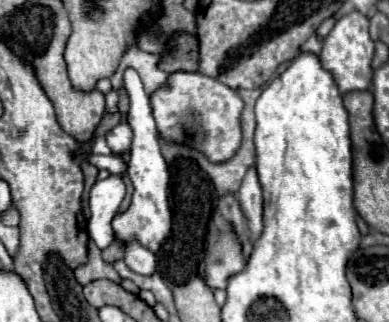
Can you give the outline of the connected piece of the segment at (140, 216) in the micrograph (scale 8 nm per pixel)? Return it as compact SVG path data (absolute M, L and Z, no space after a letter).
M126 68L124 72L124 86L130 96L130 110L128 110L128 124L134 130L134 142L130 150L130 162L128 162L128 174L134 186L132 202L124 212L118 212L112 220L112 228L118 240L124 244L138 242L140 246L148 248L150 252L158 252L166 240L170 238L172 232L172 210L168 204L168 194L170 194L170 170L168 164L162 156L160 142L158 142L158 130L154 124L150 100L144 92L142 80L134 68Z

